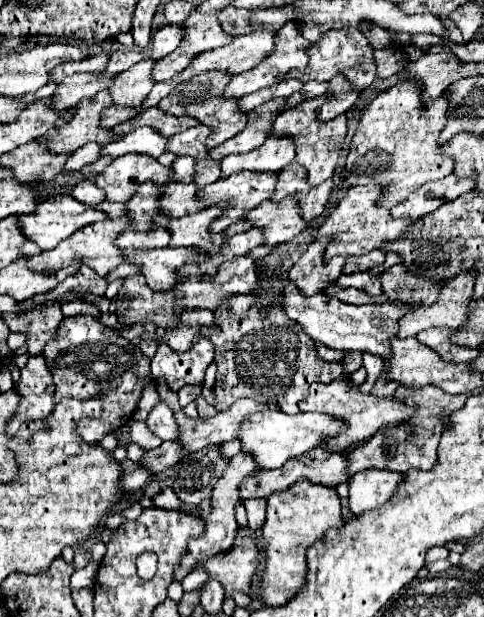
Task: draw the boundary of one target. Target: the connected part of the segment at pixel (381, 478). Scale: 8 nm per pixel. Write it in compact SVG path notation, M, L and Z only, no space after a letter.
M391 470L355 472L349 480L349 508L353 514L381 508L391 500L395 490L405 480L405 474Z

